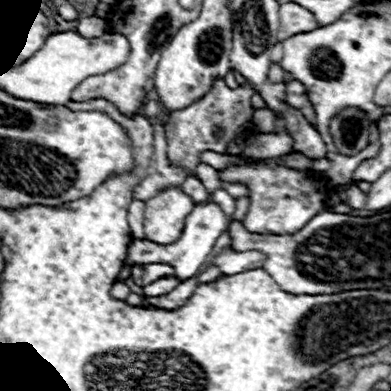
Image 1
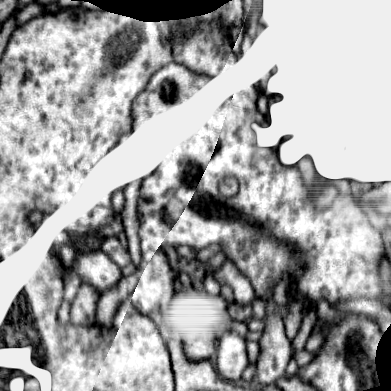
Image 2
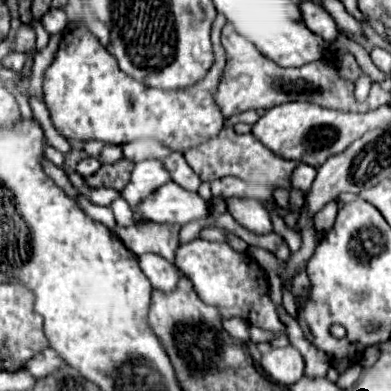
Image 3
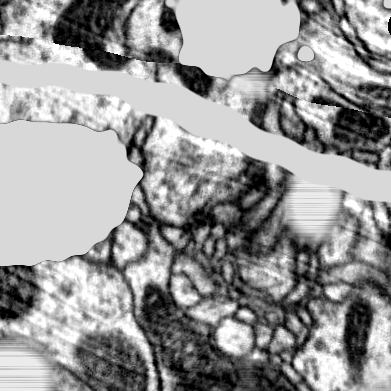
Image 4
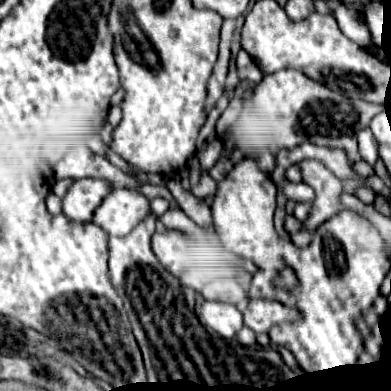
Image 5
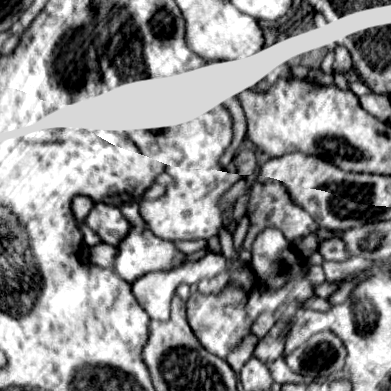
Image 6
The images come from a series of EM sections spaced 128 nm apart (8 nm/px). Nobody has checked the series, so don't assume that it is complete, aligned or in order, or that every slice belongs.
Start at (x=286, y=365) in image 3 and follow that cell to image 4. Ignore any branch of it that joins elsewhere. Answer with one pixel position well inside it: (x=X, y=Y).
(x=235, y=337)

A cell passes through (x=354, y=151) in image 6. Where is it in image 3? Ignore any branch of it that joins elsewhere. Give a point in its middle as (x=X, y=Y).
(x=252, y=82)

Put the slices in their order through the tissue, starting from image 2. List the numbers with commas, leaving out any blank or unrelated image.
2, 4, 5, 6, 1, 3

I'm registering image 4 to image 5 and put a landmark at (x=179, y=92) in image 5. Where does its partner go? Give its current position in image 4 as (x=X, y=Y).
(x=216, y=93)

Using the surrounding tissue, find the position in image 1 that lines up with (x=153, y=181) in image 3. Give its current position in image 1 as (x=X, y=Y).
(x=175, y=225)

